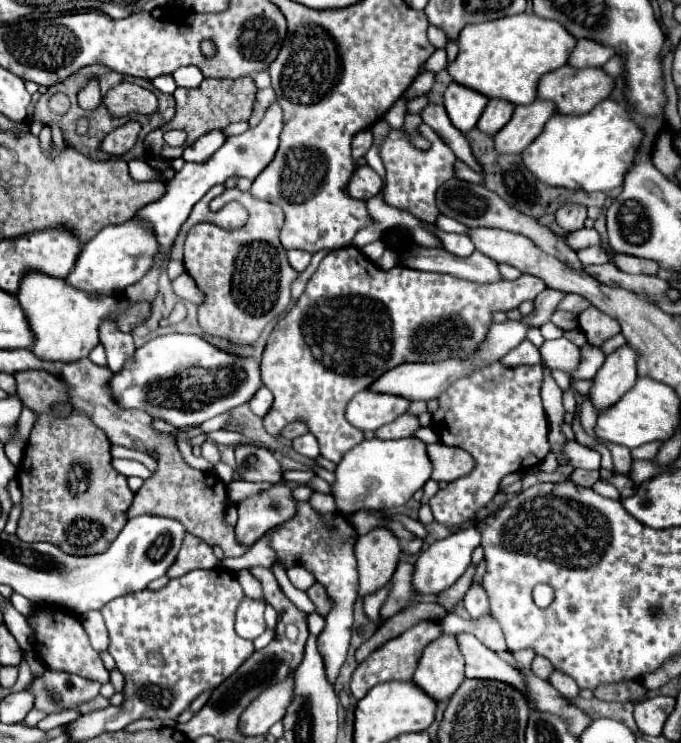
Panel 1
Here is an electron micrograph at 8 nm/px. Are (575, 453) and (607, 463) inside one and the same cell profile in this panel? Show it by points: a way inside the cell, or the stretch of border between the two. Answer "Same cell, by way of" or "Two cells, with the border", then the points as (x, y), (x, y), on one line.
Two cells, with the border (589, 445), (589, 449), (593, 449), (593, 451), (597, 451), (601, 454), (601, 468)

